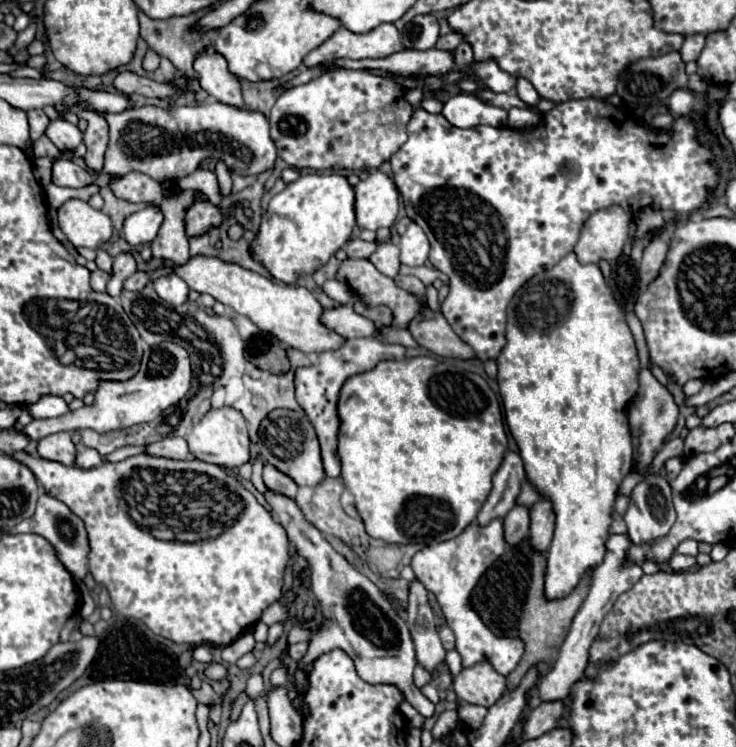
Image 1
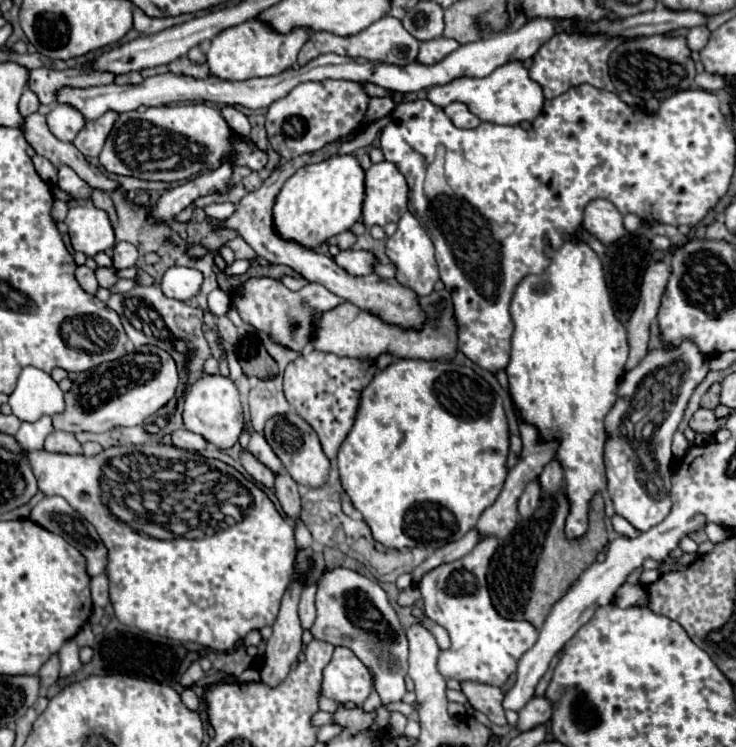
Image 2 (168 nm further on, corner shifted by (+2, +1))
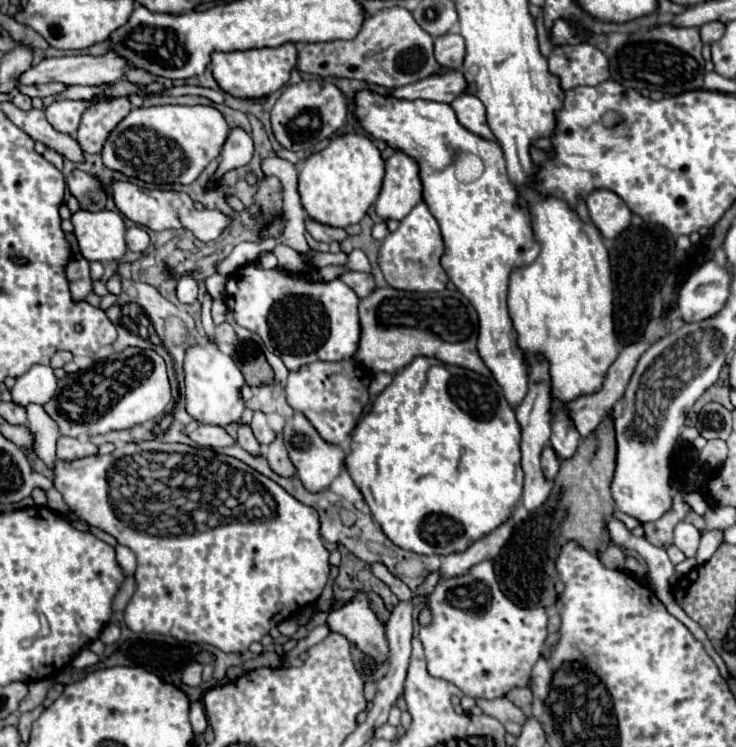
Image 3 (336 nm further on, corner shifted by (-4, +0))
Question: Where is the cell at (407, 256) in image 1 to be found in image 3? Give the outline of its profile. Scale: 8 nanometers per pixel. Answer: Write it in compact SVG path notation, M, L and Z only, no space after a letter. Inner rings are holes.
M420 202L404 220L400 220L398 230L390 232L384 238L378 250L378 266L390 288L408 292L440 292L448 284L448 276L440 264L442 254L444 242L440 236L438 222L430 214L426 202Z

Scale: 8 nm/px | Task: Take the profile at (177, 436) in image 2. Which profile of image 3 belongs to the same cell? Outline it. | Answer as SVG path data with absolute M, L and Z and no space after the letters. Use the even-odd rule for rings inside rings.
M200 424L194 432L190 432L190 438L200 444L200 446L208 446L208 448L220 448L220 446L234 446L234 438L226 432L226 428L222 426L208 426L208 424Z

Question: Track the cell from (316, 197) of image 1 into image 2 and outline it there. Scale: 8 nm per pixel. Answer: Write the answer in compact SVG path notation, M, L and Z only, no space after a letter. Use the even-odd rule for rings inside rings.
M352 155L330 157L316 165L298 169L280 189L272 217L274 231L284 241L294 241L304 249L316 249L330 237L348 231L362 213L364 171Z

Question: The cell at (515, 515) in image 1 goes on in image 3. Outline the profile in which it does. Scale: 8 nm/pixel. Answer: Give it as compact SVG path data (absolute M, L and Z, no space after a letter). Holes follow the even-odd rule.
M544 446L544 450L542 450L542 470L544 470L544 474L552 480L556 476L558 468L560 468L560 460L556 458L556 452L552 450L552 446Z

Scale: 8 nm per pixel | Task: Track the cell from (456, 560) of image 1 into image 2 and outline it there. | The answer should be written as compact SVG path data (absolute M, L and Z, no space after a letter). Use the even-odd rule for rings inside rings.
M486 535L466 557L438 565L438 569L426 573L418 585L426 615L450 633L452 645L450 649L440 651L438 657L438 671L444 679L456 679L460 683L478 681L502 687L510 673L516 671L520 657L538 639L538 631L528 621L508 621L500 617L490 601L486 571L496 547L498 539Z

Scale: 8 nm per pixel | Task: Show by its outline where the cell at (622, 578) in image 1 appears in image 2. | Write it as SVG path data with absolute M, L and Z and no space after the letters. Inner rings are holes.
M532 697L524 709L518 713L518 731L528 731L540 723L548 723L550 721L550 713L552 713L552 705L550 699L542 697Z

